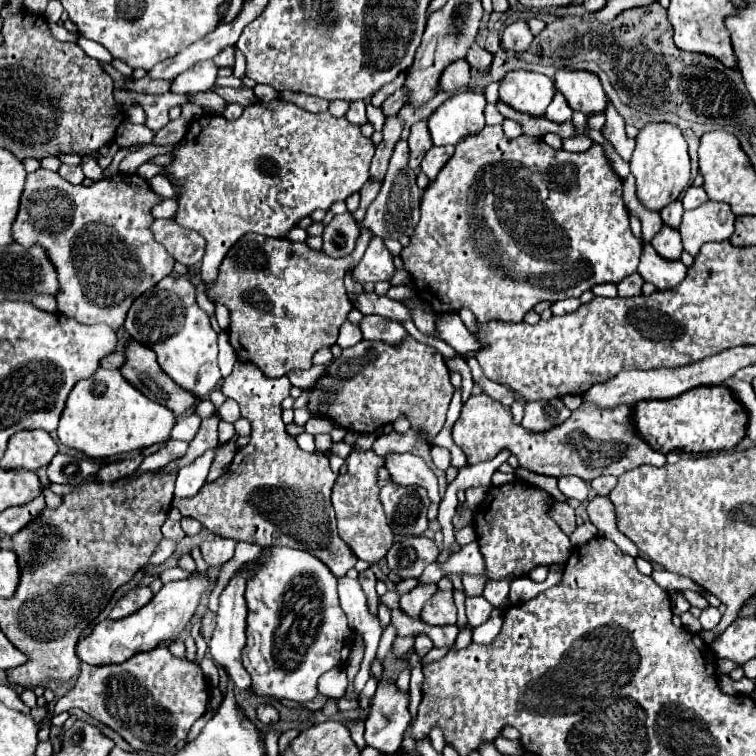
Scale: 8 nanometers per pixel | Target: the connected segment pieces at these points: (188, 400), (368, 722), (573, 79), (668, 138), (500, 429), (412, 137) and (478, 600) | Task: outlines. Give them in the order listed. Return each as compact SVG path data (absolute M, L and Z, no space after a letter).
M129 340L125 346L125 364L119 368L123 378L131 382L141 394L159 402L173 410L175 414L185 412L195 404L195 394L187 394L187 390L179 390L163 370L159 370L155 362L155 354L147 350L147 346Z
M373 660L371 674L379 678L379 688L373 696L373 708L365 718L365 742L383 754L395 754L401 748L403 732L411 720L407 710L409 696L397 692L393 684L385 684L381 672L383 666Z
M559 68L555 74L555 86L573 110L581 110L585 114L605 110L607 96L601 88L599 76L593 72Z
M667 122L645 124L639 130L635 142L637 144L635 144L629 164L631 164L631 174L637 180L637 198L649 210L659 212L663 206L677 200L689 182L691 164L689 164L689 154L687 154L687 142L685 142L679 126L667 124Z
M471 396L463 404L461 418L453 426L453 440L465 452L469 464L493 460L503 448L507 448L519 458L519 464L525 470L555 478L573 474L589 482L603 474L621 476L641 464L665 464L665 456L661 452L655 452L639 436L631 406L617 406L615 410L595 410L593 406L581 404L563 426L557 426L555 430L543 434L531 434L521 426L515 426L509 408L505 408L491 396Z
M427 118L425 120L419 120L417 124L411 126L411 132L409 132L409 148L411 148L411 158L409 158L409 166L411 168L419 168L425 152L429 148L433 148L433 142L431 142L431 134L429 134L429 128L427 128Z
M475 596L475 598L467 598L465 600L465 608L467 608L467 618L469 618L469 626L477 628L483 622L487 622L489 614L493 612L493 606L483 598L483 596Z

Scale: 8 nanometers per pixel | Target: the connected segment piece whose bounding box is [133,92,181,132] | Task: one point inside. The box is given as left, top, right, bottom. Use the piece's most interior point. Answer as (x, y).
(156, 107)

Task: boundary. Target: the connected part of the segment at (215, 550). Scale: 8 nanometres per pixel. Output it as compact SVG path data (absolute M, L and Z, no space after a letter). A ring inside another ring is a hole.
M217 538L217 540L211 540L211 542L203 542L199 548L201 548L201 554L203 554L203 560L209 566L219 566L219 564L225 564L227 560L233 558L235 540Z

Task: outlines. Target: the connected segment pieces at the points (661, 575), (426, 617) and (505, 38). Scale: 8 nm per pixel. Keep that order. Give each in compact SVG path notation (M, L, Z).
M655 570L651 574L651 578L665 590L665 592L675 592L675 590L695 590L695 592L703 592L701 586L697 586L695 582L691 582L689 578L685 576L679 576L679 574L673 574L673 572L667 572L667 570Z
M437 592L427 606L423 606L421 620L431 626L445 626L457 622L457 606L453 602L453 592Z
M523 20L507 26L503 36L501 36L501 48L505 52L511 52L511 54L525 52L531 46L531 42L533 42L533 34L529 32L527 22L523 22Z

